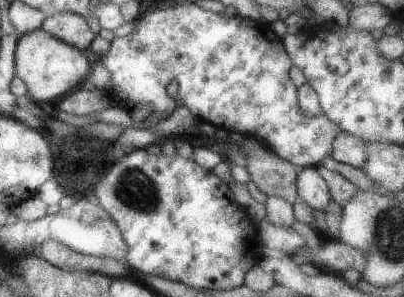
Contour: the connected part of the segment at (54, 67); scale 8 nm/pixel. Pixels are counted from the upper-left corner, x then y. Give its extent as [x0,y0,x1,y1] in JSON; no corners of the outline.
[16,28,94,103]

